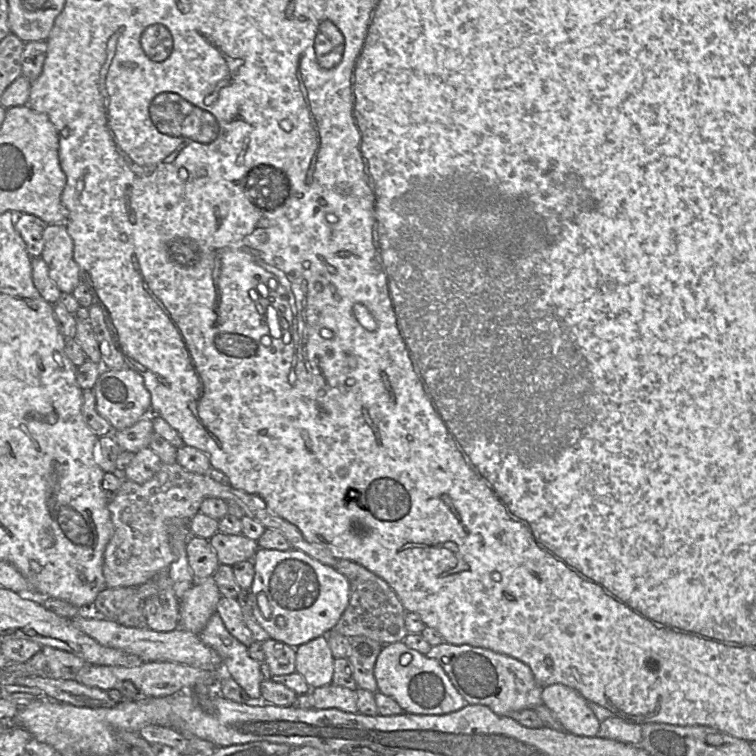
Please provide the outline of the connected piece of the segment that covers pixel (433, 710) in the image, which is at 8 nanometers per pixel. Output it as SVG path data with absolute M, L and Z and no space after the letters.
M403 641L383 645L375 662L374 677L378 691L394 699L404 713L445 715L468 704L435 659L407 647Z

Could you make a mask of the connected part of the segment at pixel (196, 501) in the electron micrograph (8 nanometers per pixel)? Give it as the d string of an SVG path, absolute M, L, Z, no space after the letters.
M178 462L172 464L162 463L159 471L145 483L139 484L129 479L122 480L117 494L108 502L114 532L103 555L103 576L106 587L138 587L158 575L166 574L167 569L174 560L168 540L168 521L172 518L192 520L193 516L200 512L200 505L206 498L220 498L225 501L235 502L243 509L245 515L261 523L265 528L277 529L282 532L292 548L306 553L325 565L334 568L336 562L340 560L331 555L328 550L308 542L295 525L272 513L265 501L259 496L235 489L230 485L222 485L213 480L208 474L190 472Z

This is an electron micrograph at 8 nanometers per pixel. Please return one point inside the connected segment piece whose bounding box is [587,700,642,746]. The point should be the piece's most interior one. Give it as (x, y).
(612, 727)

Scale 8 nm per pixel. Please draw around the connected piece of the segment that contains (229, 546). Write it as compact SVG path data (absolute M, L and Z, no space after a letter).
M218 531L209 542L215 550L220 564L233 566L236 563L253 559L259 549L257 541L243 534L229 535Z

